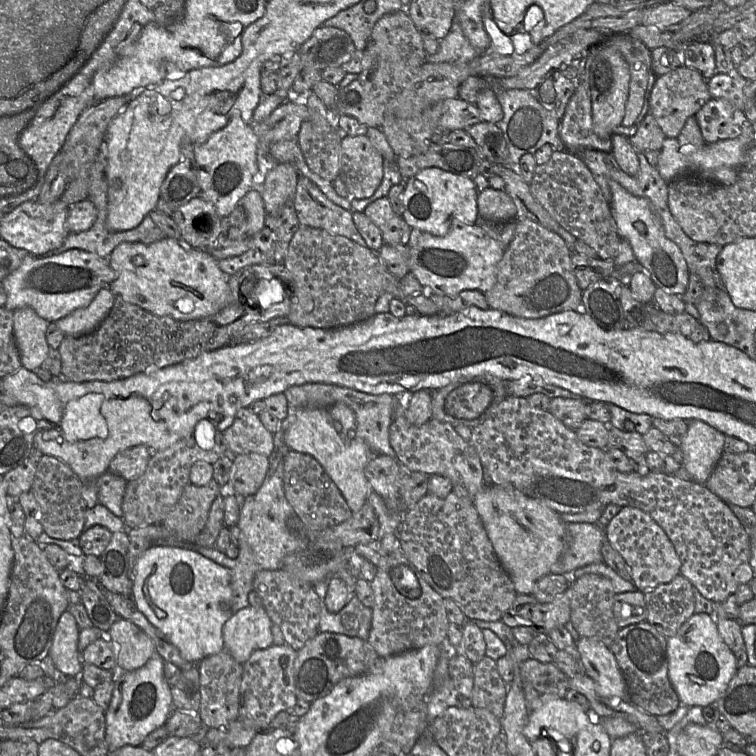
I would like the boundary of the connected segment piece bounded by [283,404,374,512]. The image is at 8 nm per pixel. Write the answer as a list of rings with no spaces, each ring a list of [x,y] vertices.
[[[334,404],[330,408],[300,409],[285,431],[283,440],[292,451],[305,453],[316,459],[336,484],[352,512],[359,511],[371,492],[364,475],[364,467],[374,455],[367,443],[356,437],[356,419],[345,404]]]

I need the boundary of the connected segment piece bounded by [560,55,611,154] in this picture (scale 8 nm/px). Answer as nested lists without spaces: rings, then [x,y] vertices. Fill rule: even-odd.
[[[592,55],[580,61],[579,81],[560,120],[560,137],[568,151],[579,154],[586,149],[610,152],[611,138],[602,139],[594,133],[589,88]]]

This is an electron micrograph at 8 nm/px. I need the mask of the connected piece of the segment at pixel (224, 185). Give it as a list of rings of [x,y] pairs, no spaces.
[[[234,116],[222,129],[214,132],[209,139],[192,146],[198,168],[200,197],[213,207],[216,215],[223,218],[231,214],[242,198],[252,190],[253,179],[258,171],[259,138],[251,124]]]

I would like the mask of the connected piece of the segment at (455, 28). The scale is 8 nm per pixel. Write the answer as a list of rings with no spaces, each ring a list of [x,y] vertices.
[[[454,17],[449,33],[439,40],[439,48],[433,55],[427,55],[426,63],[468,62],[480,55]]]

